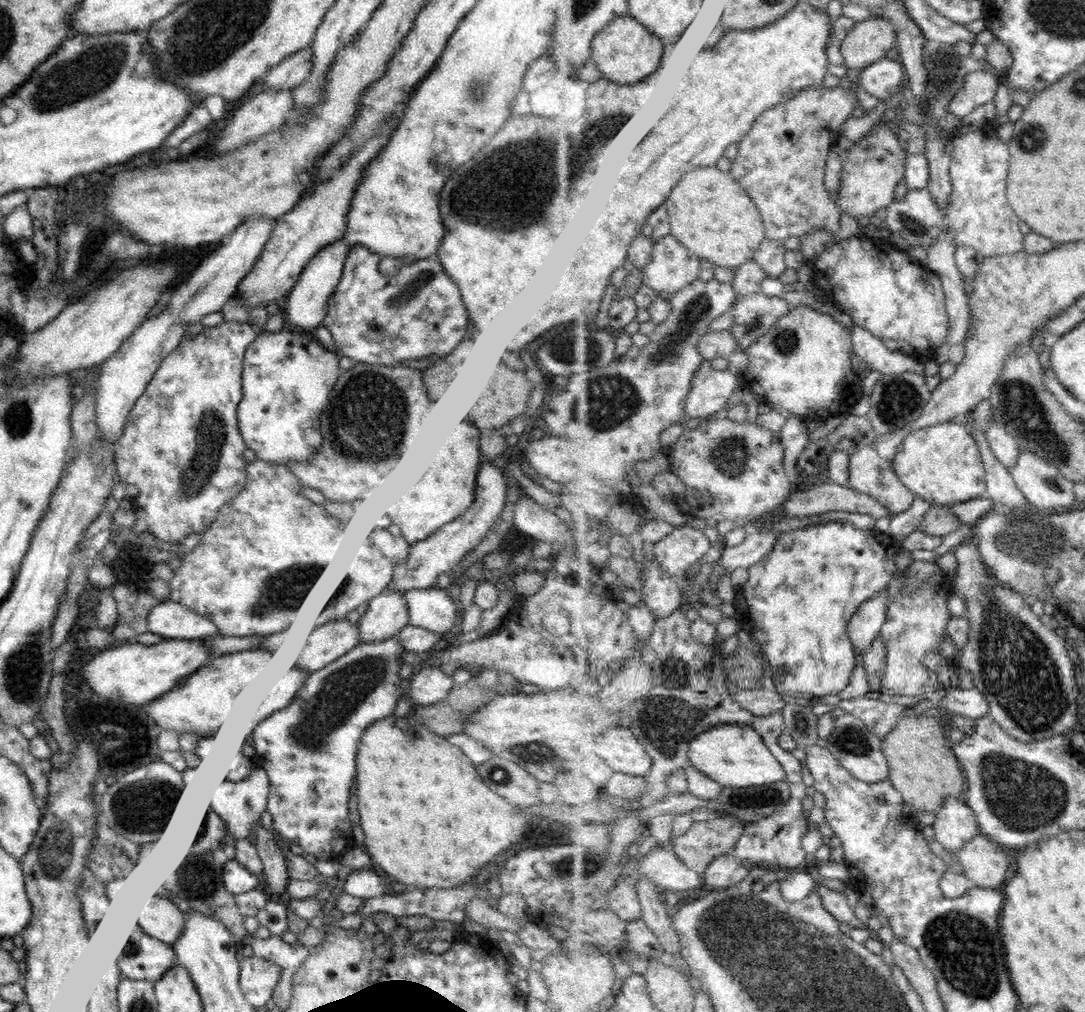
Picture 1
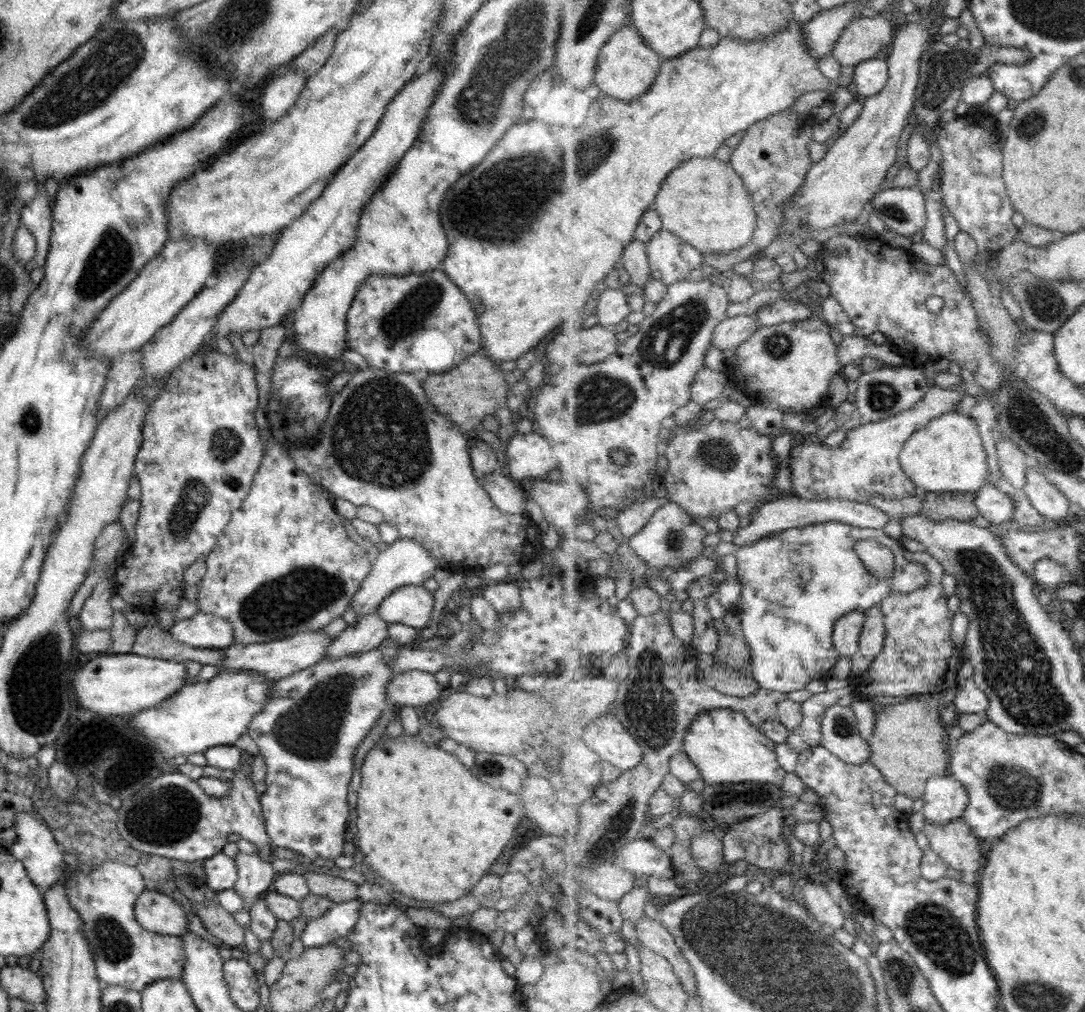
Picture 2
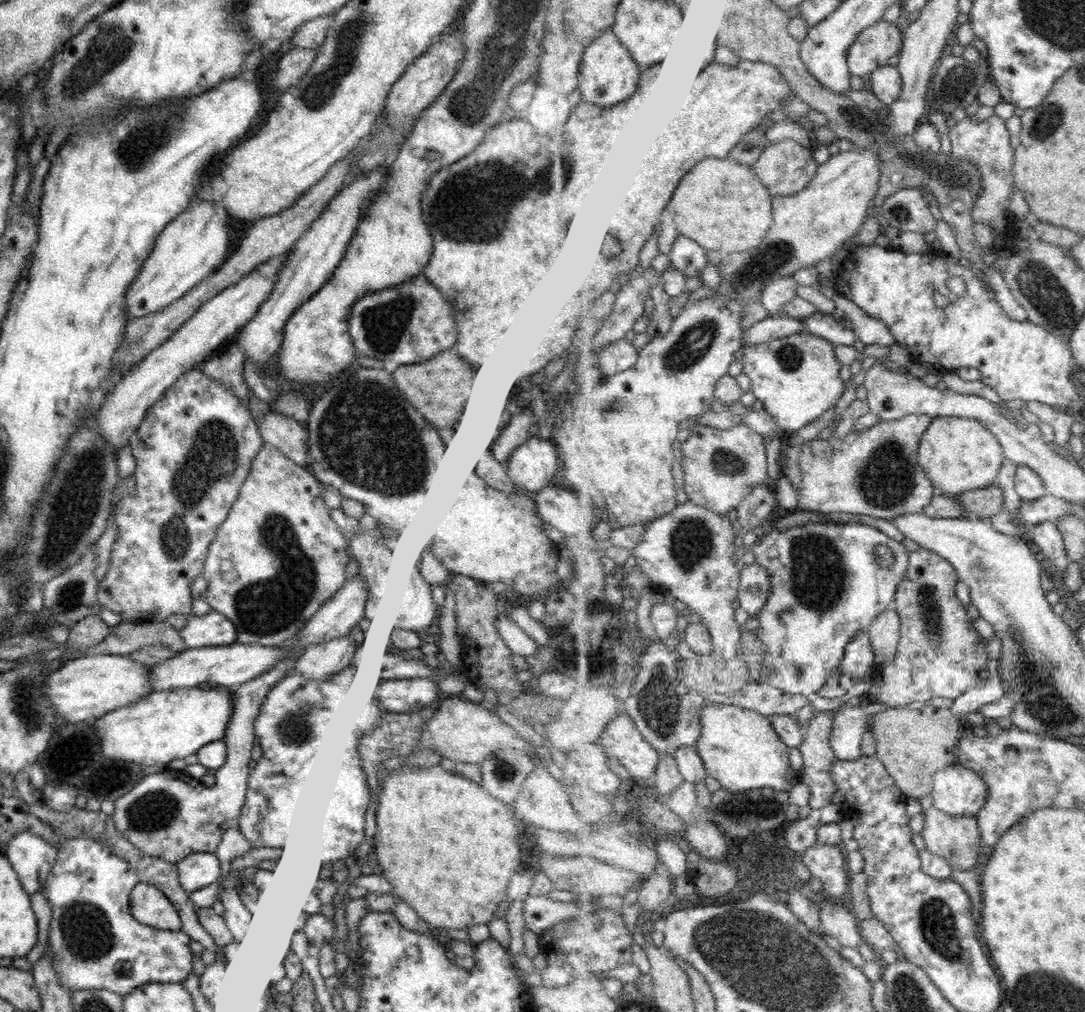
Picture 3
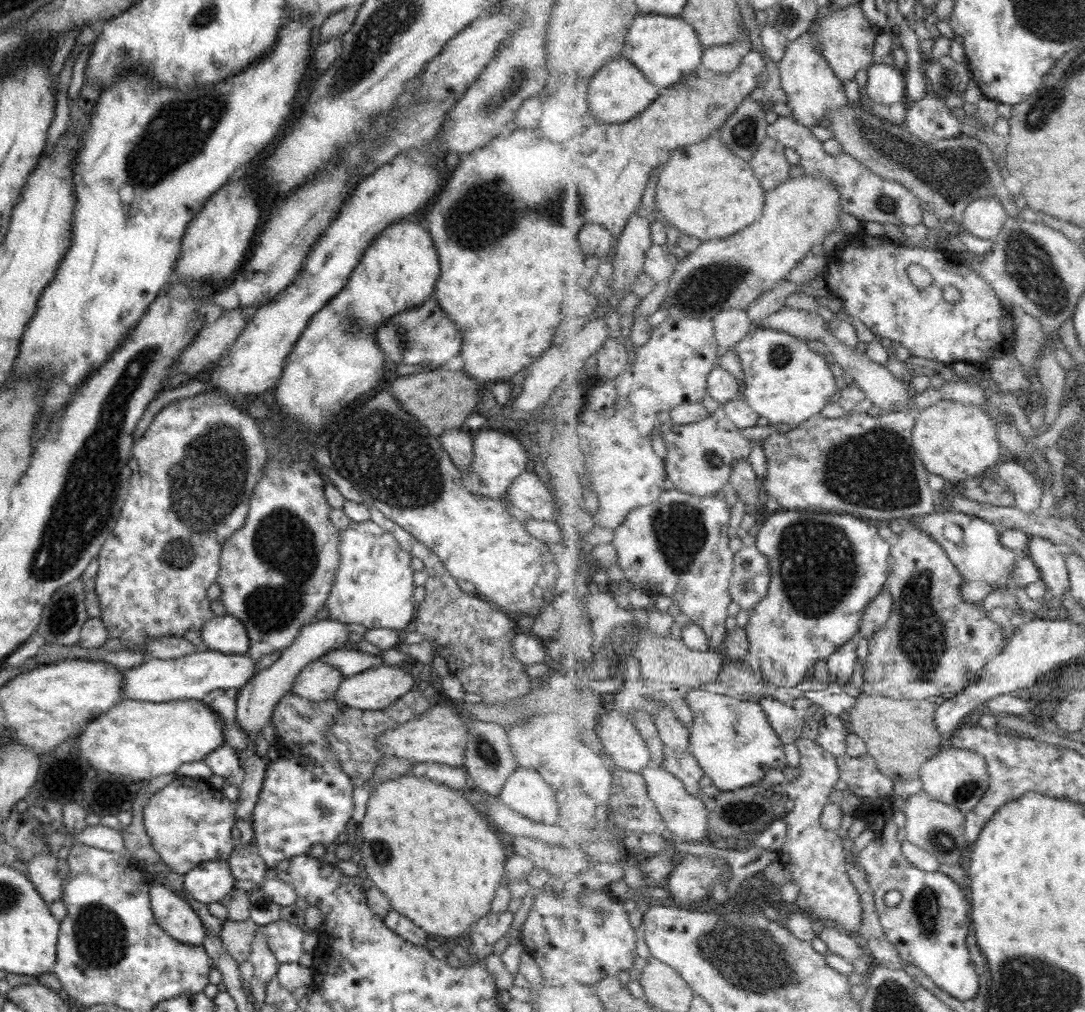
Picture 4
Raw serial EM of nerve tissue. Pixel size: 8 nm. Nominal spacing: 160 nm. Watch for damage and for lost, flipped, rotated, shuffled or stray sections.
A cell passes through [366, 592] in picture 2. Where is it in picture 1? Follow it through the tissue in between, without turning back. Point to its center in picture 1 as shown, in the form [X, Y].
[427, 559]

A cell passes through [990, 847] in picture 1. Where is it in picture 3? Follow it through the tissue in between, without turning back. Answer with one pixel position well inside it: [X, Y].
[957, 839]

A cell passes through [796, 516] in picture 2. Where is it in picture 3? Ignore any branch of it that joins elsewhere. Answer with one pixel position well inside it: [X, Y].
[1057, 691]

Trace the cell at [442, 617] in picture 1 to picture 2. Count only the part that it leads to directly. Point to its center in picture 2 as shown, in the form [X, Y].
[411, 605]

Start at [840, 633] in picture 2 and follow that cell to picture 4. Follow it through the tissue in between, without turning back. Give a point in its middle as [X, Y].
[841, 664]

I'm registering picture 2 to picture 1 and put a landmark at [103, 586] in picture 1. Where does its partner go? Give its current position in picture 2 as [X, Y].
[116, 595]

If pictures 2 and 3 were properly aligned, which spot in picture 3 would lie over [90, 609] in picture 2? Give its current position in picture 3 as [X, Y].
[88, 608]

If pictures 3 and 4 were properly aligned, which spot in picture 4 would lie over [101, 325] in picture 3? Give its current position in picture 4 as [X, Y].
[111, 330]

